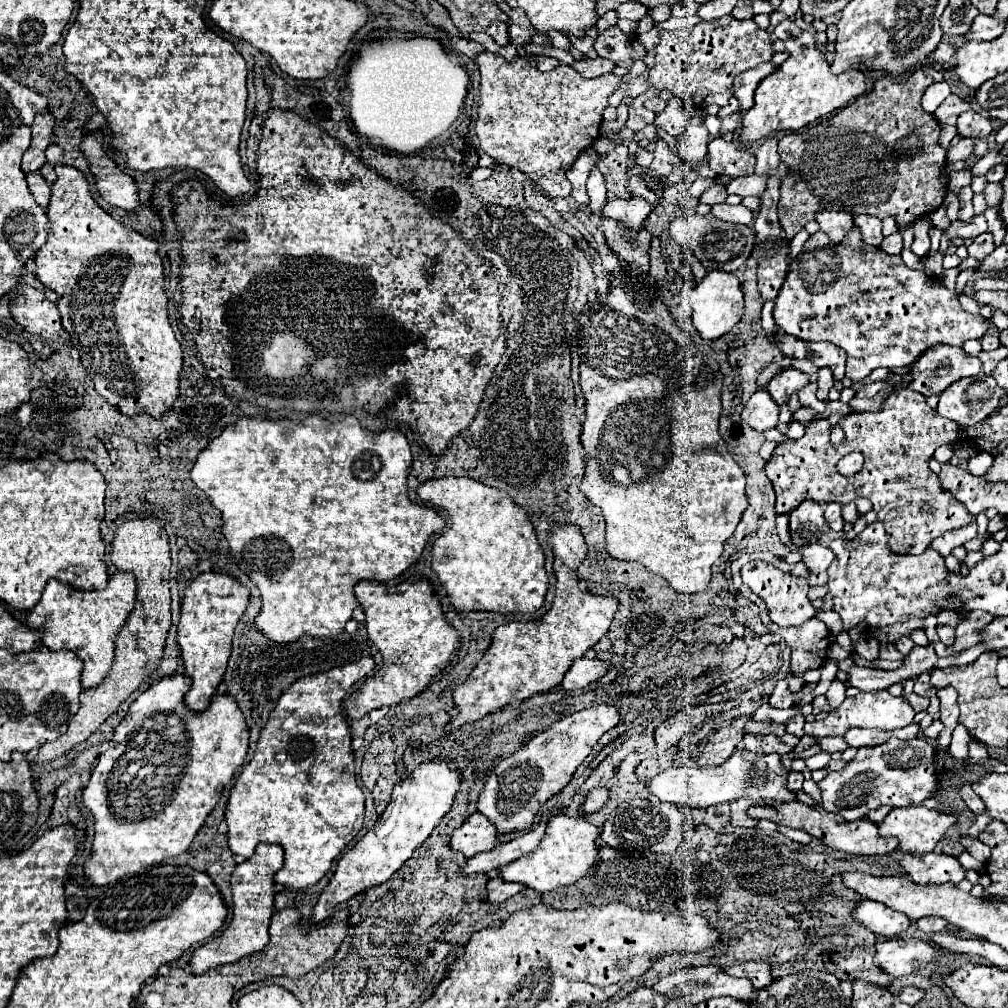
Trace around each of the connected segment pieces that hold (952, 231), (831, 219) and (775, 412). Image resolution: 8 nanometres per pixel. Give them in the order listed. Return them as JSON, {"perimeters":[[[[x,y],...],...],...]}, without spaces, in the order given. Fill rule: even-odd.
{"perimeters":[[[[983,214],[975,216],[970,222],[951,222],[951,226],[947,230],[943,230],[943,236],[947,236],[949,240],[953,240],[955,236],[963,239],[973,239],[977,237],[977,234],[981,234],[983,230],[987,230],[987,224],[983,220]]],[[[821,210],[815,214],[815,220],[819,224],[819,230],[825,232],[831,238],[831,242],[841,242],[847,230],[853,226],[853,216],[845,212]]],[[[757,390],[747,406],[741,412],[743,422],[747,422],[753,430],[763,432],[765,428],[773,428],[777,424],[779,418],[779,406],[773,402],[773,398],[769,398],[767,390]]]]}

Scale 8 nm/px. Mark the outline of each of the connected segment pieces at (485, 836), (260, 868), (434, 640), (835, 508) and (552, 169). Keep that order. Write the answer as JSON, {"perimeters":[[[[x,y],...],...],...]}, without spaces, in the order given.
{"perimeters":[[[[479,812],[471,814],[451,836],[453,850],[463,852],[467,858],[495,848],[497,842],[499,842],[499,834],[495,824]]],[[[259,844],[255,848],[255,854],[237,864],[237,868],[231,874],[231,892],[233,892],[233,918],[219,936],[209,940],[207,944],[199,946],[191,960],[189,968],[193,974],[207,972],[211,968],[217,968],[221,964],[237,962],[243,956],[249,956],[253,952],[259,952],[267,944],[267,930],[269,920],[273,914],[273,874],[283,866],[283,848],[279,844]]],[[[363,580],[355,586],[355,596],[365,612],[367,636],[383,660],[381,668],[365,678],[361,688],[345,700],[347,716],[363,718],[371,710],[399,704],[423,692],[429,680],[449,664],[453,652],[459,648],[459,632],[447,624],[427,580],[401,582],[397,586]]],[[[829,502],[827,504],[827,510],[825,510],[825,520],[827,520],[827,524],[831,526],[831,530],[835,530],[835,532],[841,532],[843,530],[843,516],[841,516],[841,504],[833,504],[833,502]]],[[[487,50],[477,54],[475,62],[481,72],[481,104],[475,126],[479,148],[495,162],[525,172],[543,194],[551,198],[569,196],[571,186],[563,178],[563,168],[569,168],[597,140],[601,114],[609,106],[607,98],[619,88],[621,78],[609,72],[585,80],[571,66],[539,72],[533,58],[515,56],[509,62]]]]}

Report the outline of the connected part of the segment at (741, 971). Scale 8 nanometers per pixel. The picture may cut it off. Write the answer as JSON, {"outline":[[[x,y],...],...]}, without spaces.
{"outline":[[[745,962],[745,964],[737,964],[725,970],[727,974],[733,976],[745,976],[751,980],[751,984],[761,990],[765,986],[769,986],[769,982],[773,982],[771,976],[771,964],[769,962]]]}

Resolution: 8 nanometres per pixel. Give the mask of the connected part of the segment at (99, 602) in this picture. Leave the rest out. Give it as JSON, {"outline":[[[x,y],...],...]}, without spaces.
{"outline":[[[117,572],[109,578],[107,588],[95,592],[77,592],[59,580],[49,580],[39,604],[29,612],[27,626],[41,630],[41,644],[47,648],[73,648],[83,662],[83,688],[95,688],[107,676],[113,654],[115,638],[125,626],[135,606],[135,578],[129,572]]]}

